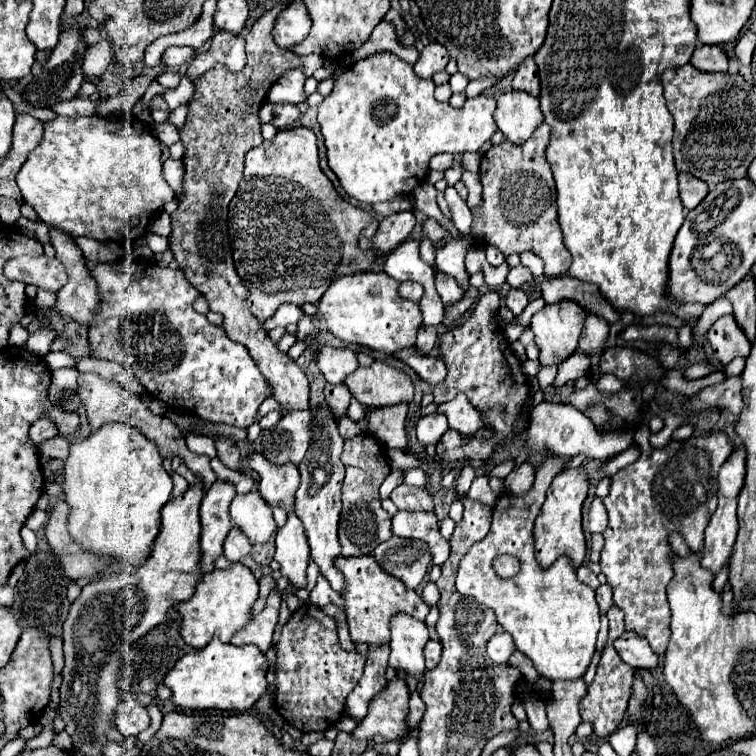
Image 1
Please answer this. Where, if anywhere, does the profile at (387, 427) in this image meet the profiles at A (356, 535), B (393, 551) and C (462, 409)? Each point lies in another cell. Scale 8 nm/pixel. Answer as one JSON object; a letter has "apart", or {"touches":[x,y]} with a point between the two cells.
{"A":{"touches":[376,439]},"B":"apart","C":"apart"}

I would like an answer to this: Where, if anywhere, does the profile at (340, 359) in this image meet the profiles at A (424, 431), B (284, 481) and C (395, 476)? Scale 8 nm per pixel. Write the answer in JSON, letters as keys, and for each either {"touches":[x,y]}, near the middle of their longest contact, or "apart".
{"A":"apart","B":"apart","C":"apart"}

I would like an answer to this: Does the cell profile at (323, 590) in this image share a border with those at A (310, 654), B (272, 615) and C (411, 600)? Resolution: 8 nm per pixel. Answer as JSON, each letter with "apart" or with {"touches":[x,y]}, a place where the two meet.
{"A":{"touches":[314,605]},"B":"apart","C":{"touches":[345,603]}}

